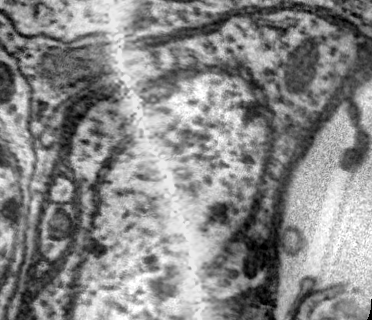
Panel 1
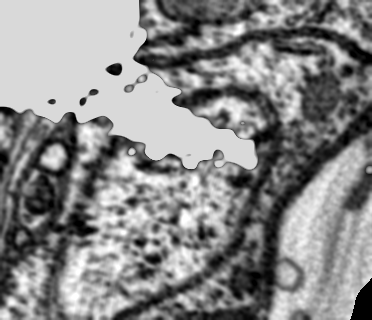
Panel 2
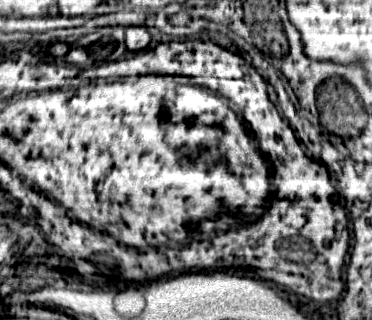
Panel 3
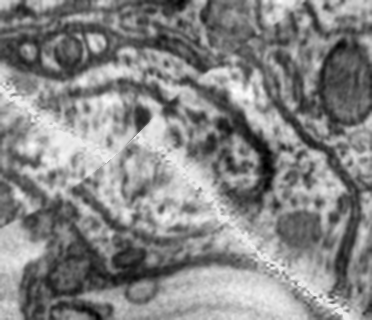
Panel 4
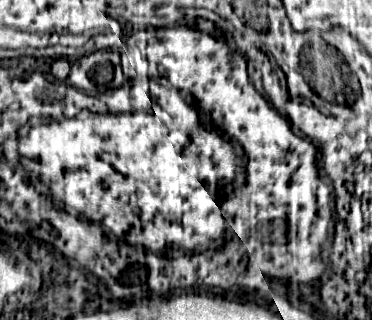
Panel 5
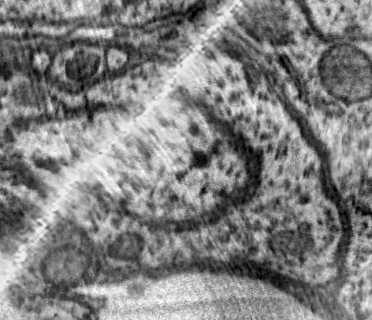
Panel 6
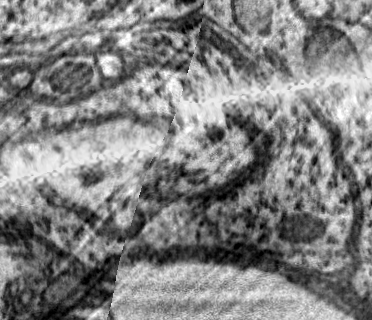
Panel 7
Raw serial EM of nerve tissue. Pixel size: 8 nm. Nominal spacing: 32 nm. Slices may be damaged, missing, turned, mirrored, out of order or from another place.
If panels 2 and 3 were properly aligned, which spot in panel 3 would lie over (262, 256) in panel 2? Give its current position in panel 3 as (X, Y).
(136, 277)

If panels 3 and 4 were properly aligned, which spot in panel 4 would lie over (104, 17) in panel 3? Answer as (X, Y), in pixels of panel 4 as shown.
(65, 17)

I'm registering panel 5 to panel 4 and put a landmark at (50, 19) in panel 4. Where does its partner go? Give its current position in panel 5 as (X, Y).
(85, 39)

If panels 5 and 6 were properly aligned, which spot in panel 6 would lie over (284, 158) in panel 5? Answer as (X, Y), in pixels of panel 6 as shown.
(297, 170)

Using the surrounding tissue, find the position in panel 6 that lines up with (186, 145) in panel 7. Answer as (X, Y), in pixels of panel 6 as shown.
(168, 168)

